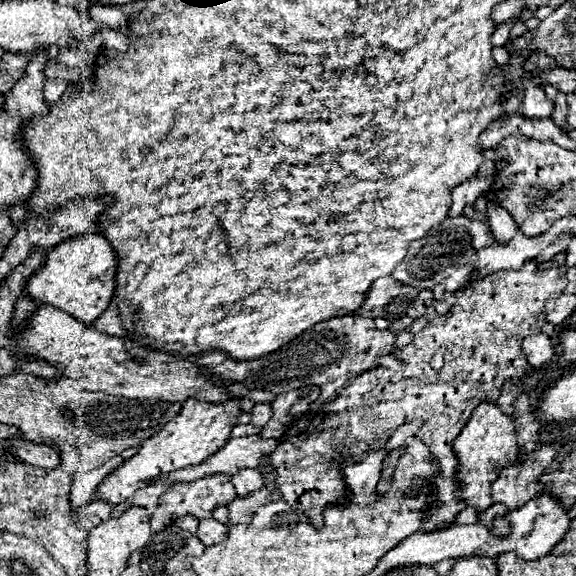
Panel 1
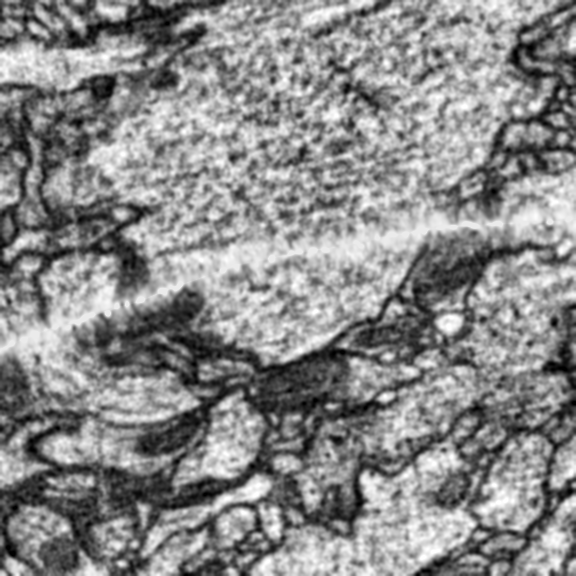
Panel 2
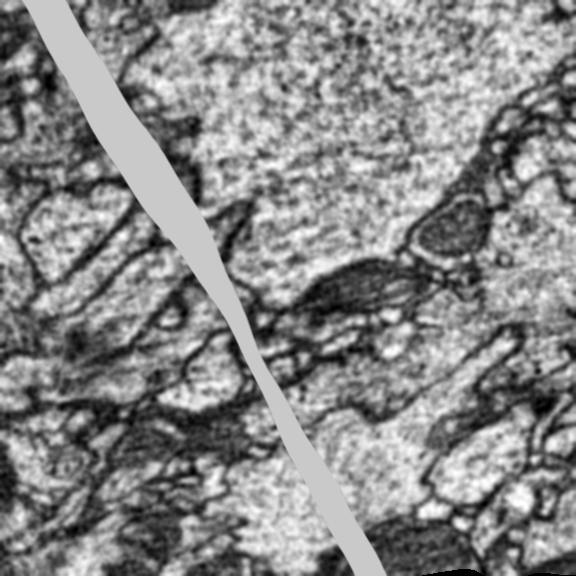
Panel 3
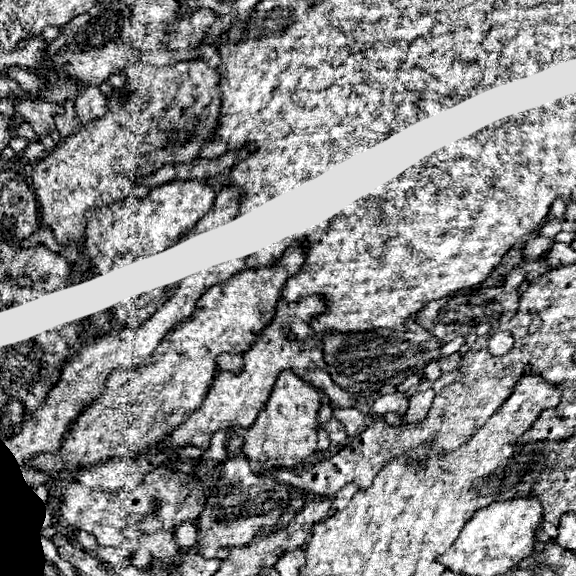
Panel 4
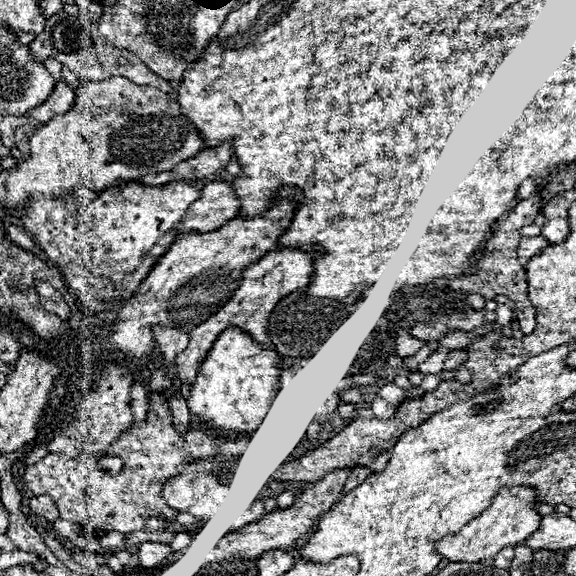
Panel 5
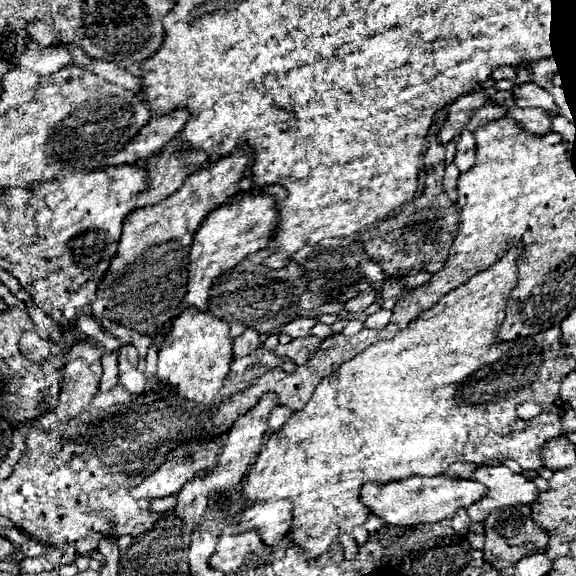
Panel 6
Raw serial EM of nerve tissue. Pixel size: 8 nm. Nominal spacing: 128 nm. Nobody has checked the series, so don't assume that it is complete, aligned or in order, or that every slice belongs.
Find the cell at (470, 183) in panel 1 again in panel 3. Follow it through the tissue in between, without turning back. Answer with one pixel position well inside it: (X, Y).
(512, 118)

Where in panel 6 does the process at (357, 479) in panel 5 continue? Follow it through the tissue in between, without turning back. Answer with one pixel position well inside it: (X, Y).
(281, 415)

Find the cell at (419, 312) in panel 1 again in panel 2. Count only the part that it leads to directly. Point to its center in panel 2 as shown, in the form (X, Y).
(403, 323)

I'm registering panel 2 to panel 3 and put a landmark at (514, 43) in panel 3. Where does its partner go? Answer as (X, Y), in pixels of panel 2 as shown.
(500, 88)

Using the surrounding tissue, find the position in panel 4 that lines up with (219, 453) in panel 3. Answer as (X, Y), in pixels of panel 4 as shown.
(296, 520)

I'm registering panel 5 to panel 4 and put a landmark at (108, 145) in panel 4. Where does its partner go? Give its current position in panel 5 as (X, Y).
(60, 154)

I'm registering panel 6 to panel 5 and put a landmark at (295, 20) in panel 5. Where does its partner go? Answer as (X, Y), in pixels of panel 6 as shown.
(239, 9)

